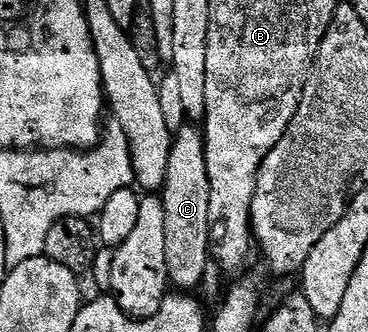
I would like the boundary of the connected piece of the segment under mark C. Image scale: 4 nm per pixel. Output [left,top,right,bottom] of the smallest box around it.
[159,126,211,290]

